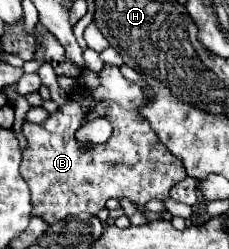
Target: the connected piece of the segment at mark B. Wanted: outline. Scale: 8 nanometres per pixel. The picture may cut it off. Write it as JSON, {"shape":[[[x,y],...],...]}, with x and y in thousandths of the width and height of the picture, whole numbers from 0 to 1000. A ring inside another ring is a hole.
{"shape":[[[454,261],[437,317],[437,349],[402,365],[402,422],[419,406],[463,414],[463,478],[489,494],[498,534],[419,598],[376,606],[341,590],[323,534],[358,502],[384,430],[332,406],[262,422],[253,446],[175,502],[96,502],[122,590],[96,606],[87,695],[140,775],[140,855],[218,904],[358,847],[419,863],[480,791],[550,791],[585,823],[638,823],[655,799],[716,807],[742,751],[812,711],[803,655],[690,566],[655,494],[603,454],[603,422],[620,422],[620,357],[585,325],[541,317],[498,261]]]}

